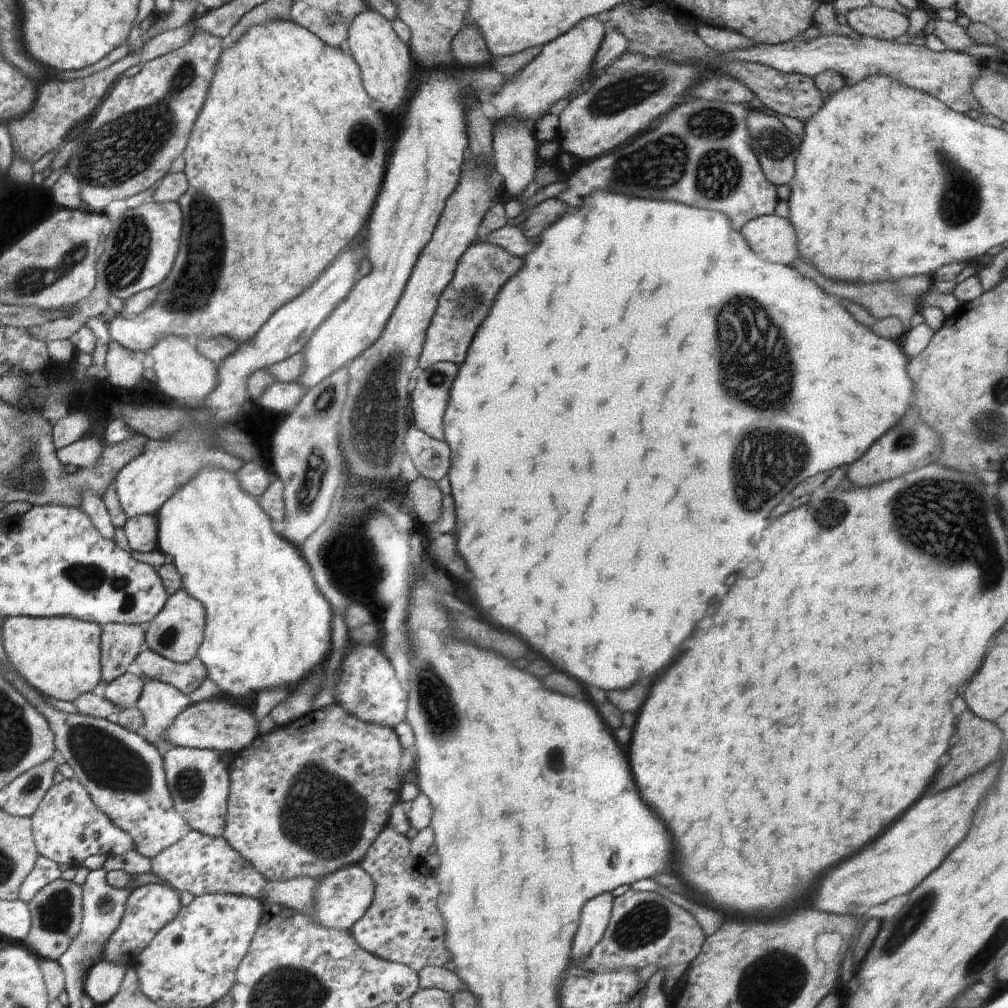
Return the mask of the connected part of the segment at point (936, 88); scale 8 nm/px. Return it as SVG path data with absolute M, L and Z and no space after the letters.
M798 35L785 43L777 45L759 43L749 49L722 53L722 56L723 59L760 63L785 73L798 73L812 78L824 71L834 71L841 74L848 85L856 84L872 75L891 76L941 100L957 113L982 109L973 93L973 82L980 76L981 62L964 52L952 50L934 52L924 45L897 44L896 41L872 37L855 40L842 35L820 35L815 40L806 41L802 35Z

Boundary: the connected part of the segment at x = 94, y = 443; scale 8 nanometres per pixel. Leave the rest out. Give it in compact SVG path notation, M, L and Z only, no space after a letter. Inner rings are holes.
M99 436L82 437L76 442L55 451L58 460L65 465L74 465L81 469L97 466L104 450Z

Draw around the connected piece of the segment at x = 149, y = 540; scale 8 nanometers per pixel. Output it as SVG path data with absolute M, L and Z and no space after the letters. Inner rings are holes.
M155 515L130 517L123 526L132 551L147 553L157 548L157 518Z

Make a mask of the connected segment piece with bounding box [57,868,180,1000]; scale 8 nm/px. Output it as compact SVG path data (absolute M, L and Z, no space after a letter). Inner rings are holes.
M97 868L91 870L86 875L84 881L84 922L81 924L81 932L76 939L73 940L72 946L65 952L57 961L60 963L65 974L65 990L67 992L68 1000L74 998L82 998L84 993L84 980L88 970L94 964L93 960L100 956L102 946L106 944L109 936L118 928L119 922L125 913L125 904L128 895L139 886L144 886L148 883L165 885L172 888L174 892L179 893L178 888L174 888L170 882L162 880L159 876L152 873L134 873L134 886L132 889L117 889L110 886L107 881L107 871L104 868Z

